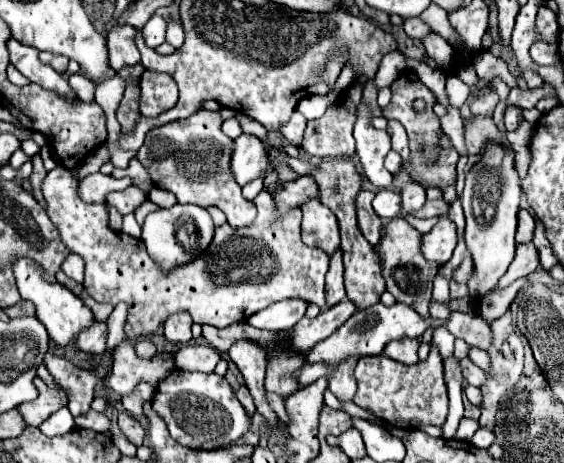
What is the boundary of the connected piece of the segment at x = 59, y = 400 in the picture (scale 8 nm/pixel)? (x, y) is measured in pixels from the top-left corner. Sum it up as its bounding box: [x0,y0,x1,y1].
[19,377,67,427]

